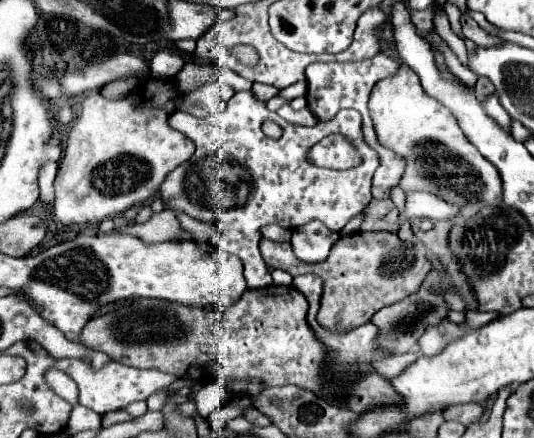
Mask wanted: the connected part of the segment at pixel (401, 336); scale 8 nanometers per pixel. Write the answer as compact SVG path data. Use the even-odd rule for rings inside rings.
M429 272L427 280L423 282L421 290L417 294L411 294L403 298L401 302L393 306L385 306L373 316L373 324L379 328L379 344L387 354L405 354L409 348L417 344L417 338L423 334L425 326L429 324L439 324L441 318L445 318L449 306L441 302L439 296L431 292L431 288L443 288L443 276L439 272Z

